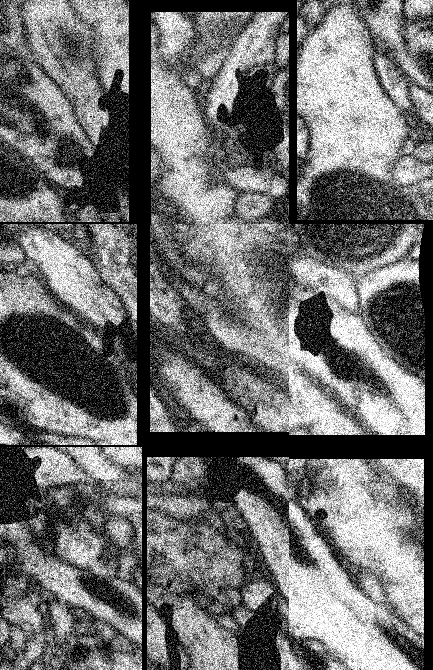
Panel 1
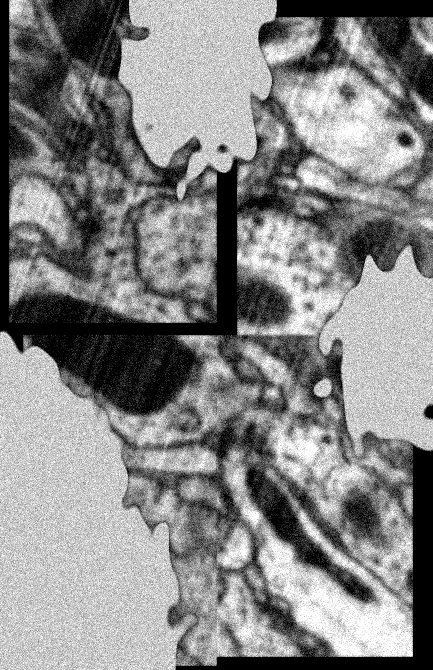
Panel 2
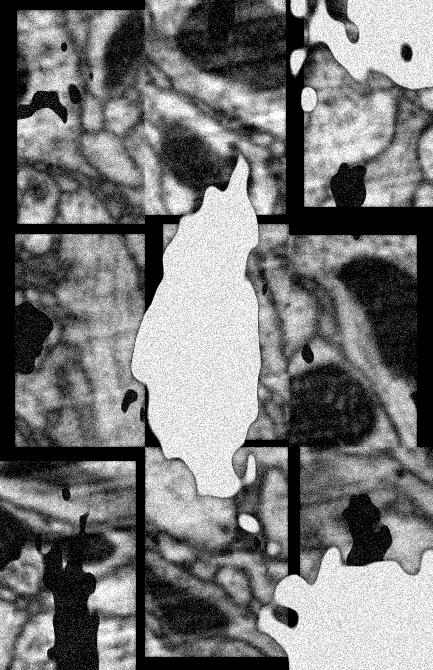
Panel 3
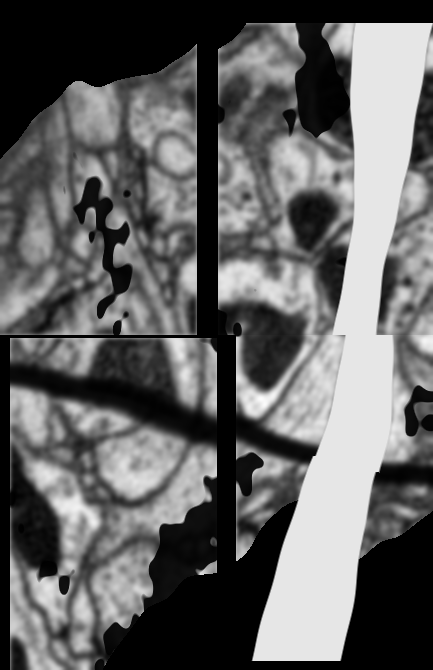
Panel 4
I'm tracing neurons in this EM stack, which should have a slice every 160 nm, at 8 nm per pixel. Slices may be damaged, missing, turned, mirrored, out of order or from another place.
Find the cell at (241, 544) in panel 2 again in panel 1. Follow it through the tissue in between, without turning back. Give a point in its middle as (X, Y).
(259, 596)

